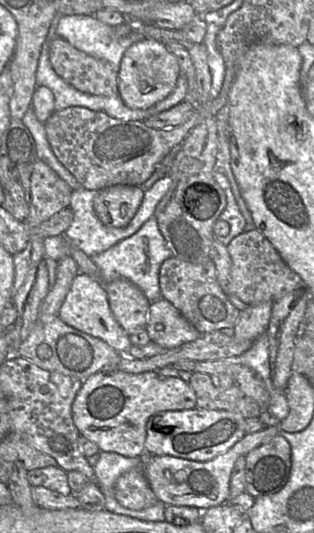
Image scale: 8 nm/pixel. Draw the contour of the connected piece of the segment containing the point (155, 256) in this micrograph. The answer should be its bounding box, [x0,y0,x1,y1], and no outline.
[90,215,173,303]

